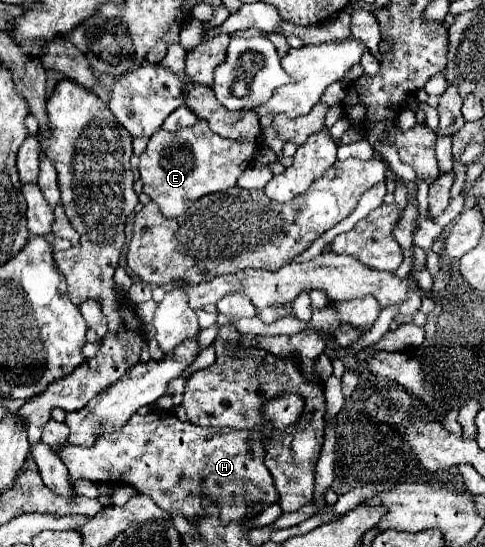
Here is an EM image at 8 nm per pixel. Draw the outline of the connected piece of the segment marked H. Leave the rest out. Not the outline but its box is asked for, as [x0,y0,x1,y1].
[58,393,304,525]

